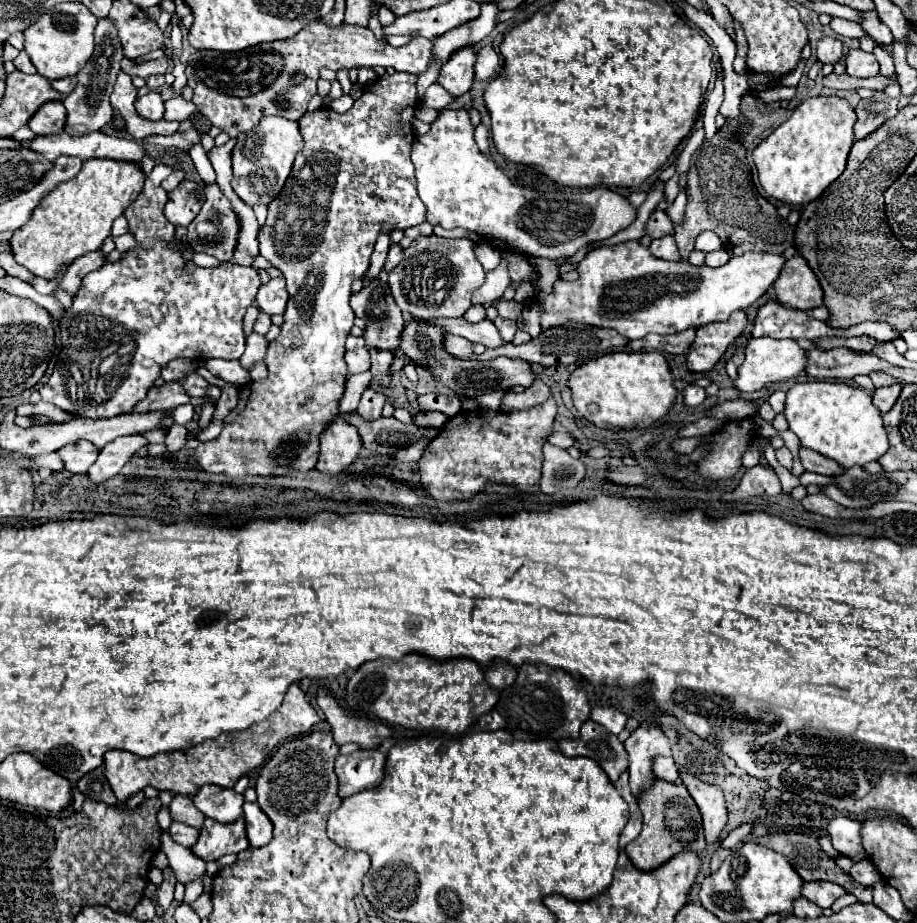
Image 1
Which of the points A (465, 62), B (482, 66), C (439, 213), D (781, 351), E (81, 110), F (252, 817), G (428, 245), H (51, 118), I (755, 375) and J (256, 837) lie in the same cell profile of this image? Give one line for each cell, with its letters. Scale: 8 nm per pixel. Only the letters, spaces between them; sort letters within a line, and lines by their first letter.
A
B
C
D I
E
F J
G
H

